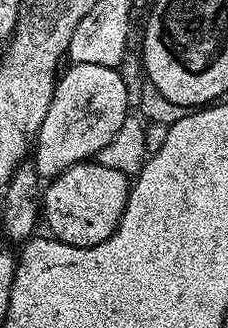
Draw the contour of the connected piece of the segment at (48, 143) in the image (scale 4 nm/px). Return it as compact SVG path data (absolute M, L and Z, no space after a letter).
M74 64L71 70L63 69L54 84L52 104L48 104L48 112L44 116L44 124L40 124L40 132L32 147L32 161L43 179L49 180L65 172L69 166L78 162L89 162L116 136L118 126L124 124L128 116L128 92L125 91L121 73L113 66L100 64Z

